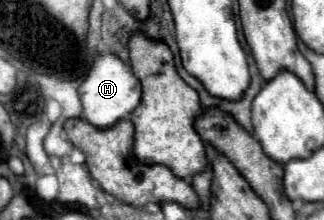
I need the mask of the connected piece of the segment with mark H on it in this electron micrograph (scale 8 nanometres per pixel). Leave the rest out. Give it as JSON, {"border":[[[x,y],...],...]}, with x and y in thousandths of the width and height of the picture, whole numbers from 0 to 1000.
{"border":[[[302,245],[272,355],[259,382],[241,400],[253,482],[259,482],[259,545],[278,555],[284,573],[327,591],[346,582],[364,545],[383,545],[401,527],[401,509],[426,482],[432,464],[432,373],[407,336],[401,300],[383,291],[364,255],[346,245]]]}

